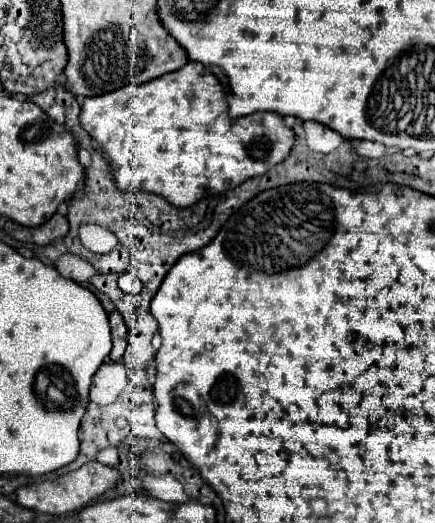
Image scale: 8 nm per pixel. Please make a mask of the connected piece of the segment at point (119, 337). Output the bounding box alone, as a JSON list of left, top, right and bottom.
[109,311,127,361]

